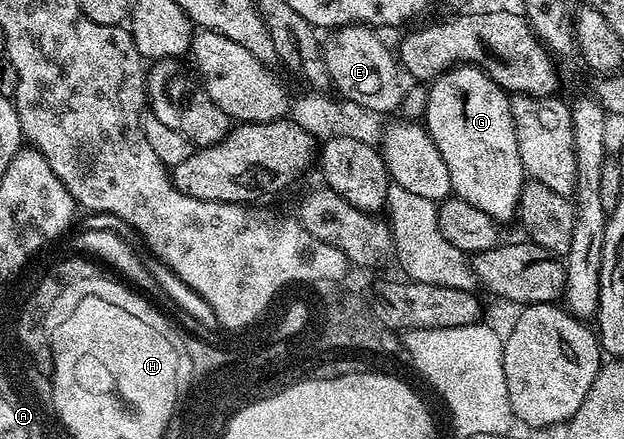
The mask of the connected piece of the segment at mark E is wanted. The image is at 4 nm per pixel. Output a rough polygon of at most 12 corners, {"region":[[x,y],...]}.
{"region":[[338,26],[321,55],[342,99],[388,116],[399,63],[371,26]]}

